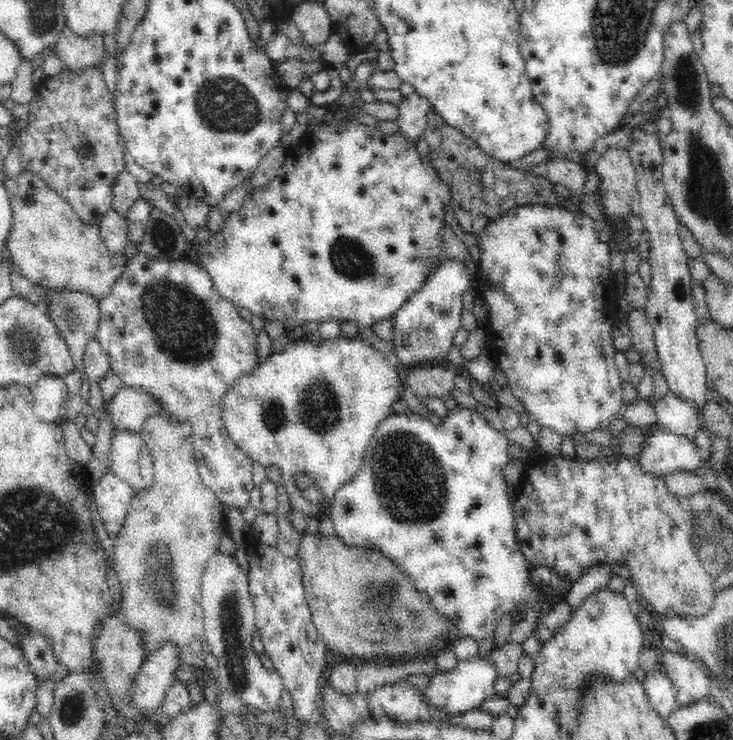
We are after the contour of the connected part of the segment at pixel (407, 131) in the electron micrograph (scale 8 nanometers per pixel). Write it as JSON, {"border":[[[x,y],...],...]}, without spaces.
{"border":[[[414,90],[406,94],[399,105],[399,130],[406,135],[409,142],[417,143],[427,124],[427,116],[433,110],[432,103],[425,96]]]}

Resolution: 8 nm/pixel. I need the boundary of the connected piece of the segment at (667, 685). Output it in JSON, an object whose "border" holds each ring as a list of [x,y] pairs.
{"border":[[[659,660],[656,666],[658,668],[654,672],[647,673],[643,685],[652,708],[663,719],[666,719],[670,713],[678,708],[677,691],[673,687],[673,682],[669,679],[665,663]]]}

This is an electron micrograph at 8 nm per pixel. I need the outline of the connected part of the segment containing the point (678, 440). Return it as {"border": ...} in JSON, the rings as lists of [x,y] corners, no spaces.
{"border":[[[659,426],[645,430],[648,438],[642,454],[637,456],[644,471],[664,477],[677,471],[694,473],[694,470],[704,466],[704,460],[698,456],[694,440],[667,433]]]}

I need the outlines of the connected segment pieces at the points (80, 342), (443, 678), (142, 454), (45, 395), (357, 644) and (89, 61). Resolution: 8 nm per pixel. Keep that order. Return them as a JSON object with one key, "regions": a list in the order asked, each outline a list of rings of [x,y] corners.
{"regions":[[[[48,291],[49,307],[46,312],[64,335],[75,368],[83,371],[85,348],[95,338],[101,317],[99,302],[86,293]]],[[[475,655],[467,660],[457,661],[457,665],[449,673],[439,674],[432,680],[430,686],[424,689],[424,699],[432,706],[449,712],[460,714],[476,709],[485,700],[495,698],[494,682],[499,678],[495,662],[490,656]]],[[[116,429],[111,450],[112,473],[126,482],[136,495],[154,484],[153,459],[138,433]]],[[[40,374],[32,388],[33,407],[40,421],[56,423],[66,416],[66,384],[64,377],[54,374]]],[[[302,533],[298,552],[303,576],[305,595],[312,611],[312,620],[318,636],[329,650],[345,655],[355,662],[406,662],[399,656],[424,656],[430,650],[446,650],[449,632],[455,620],[444,616],[415,587],[408,574],[402,574],[399,565],[386,557],[380,549],[364,549],[345,546],[335,535],[321,536],[317,533]]],[[[68,26],[62,29],[54,49],[65,67],[75,72],[86,68],[98,68],[106,54],[106,44],[102,35],[81,37]]]]}

